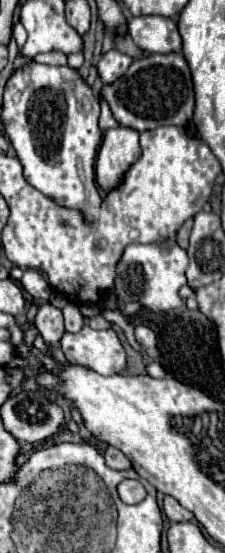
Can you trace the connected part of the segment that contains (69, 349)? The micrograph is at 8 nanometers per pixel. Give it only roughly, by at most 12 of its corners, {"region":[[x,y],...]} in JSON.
{"region":[[113,329],[63,335],[69,363],[121,373],[125,349]]}

